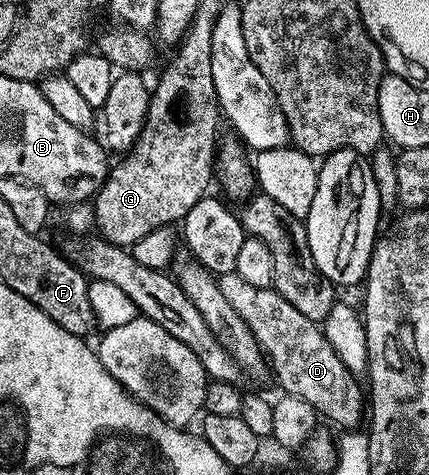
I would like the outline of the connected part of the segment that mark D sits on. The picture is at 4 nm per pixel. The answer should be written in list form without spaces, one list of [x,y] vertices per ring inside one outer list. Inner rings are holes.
[[[235,270],[219,276],[218,282],[222,297],[230,301],[234,313],[238,313],[254,333],[271,374],[276,374],[280,382],[279,390],[286,395],[313,400],[319,414],[344,427],[340,429],[359,428],[366,411],[366,395],[361,380],[342,365],[342,357],[334,353],[321,324],[310,317],[302,317],[302,313],[298,313],[298,309],[294,309],[294,305],[290,305],[290,301],[272,287],[246,285]]]

